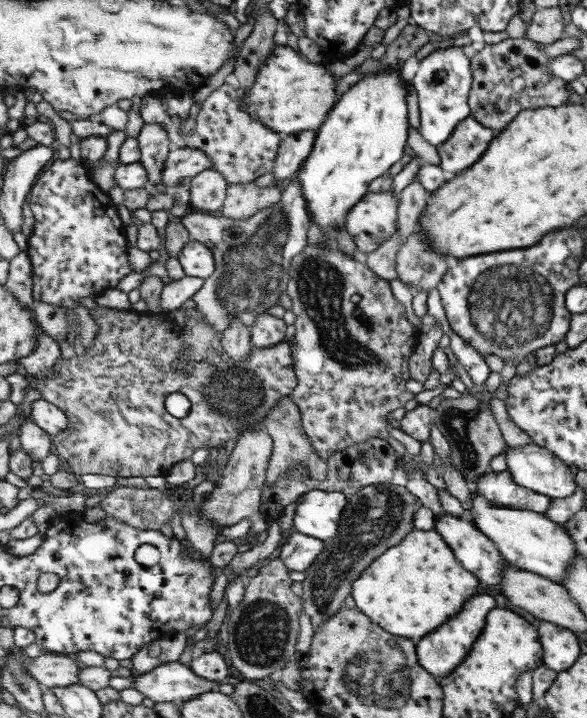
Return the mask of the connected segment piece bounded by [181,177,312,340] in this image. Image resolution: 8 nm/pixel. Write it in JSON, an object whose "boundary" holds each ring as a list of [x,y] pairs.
{"boundary":[[[294,177],[290,183],[283,186],[281,200],[272,207],[260,210],[251,218],[233,220],[227,217],[215,217],[205,212],[189,210],[182,217],[181,224],[187,228],[192,241],[198,241],[213,250],[216,258],[216,271],[206,278],[204,287],[194,294],[195,307],[204,316],[204,321],[215,330],[220,340],[221,331],[227,330],[233,317],[241,319],[244,325],[251,328],[259,315],[265,314],[271,306],[279,305],[283,292],[287,294],[290,279],[290,268],[294,256],[297,256],[307,246],[307,232],[311,228],[312,216],[309,212],[308,200],[303,192],[301,179]]]}

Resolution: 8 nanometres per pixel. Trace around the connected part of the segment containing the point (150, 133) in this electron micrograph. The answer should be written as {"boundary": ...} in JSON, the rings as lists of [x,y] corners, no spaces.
{"boundary":[[[144,124],[137,140],[139,140],[143,167],[149,173],[146,187],[151,194],[156,194],[155,186],[162,184],[165,164],[167,164],[171,148],[171,136],[163,124]]]}

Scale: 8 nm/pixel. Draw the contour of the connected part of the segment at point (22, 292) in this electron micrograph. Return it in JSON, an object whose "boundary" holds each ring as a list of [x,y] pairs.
{"boundary":[[[21,251],[20,255],[10,262],[10,275],[5,287],[12,292],[25,308],[34,309],[37,300],[34,295],[33,265],[28,251]]]}

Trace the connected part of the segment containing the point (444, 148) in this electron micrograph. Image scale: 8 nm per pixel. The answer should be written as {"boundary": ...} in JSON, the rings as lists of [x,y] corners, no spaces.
{"boundary":[[[470,115],[457,126],[456,132],[453,132],[451,138],[437,148],[440,157],[440,168],[447,176],[465,172],[470,167],[474,167],[485,155],[485,152],[488,152],[489,145],[493,140],[495,140],[495,132]]]}

